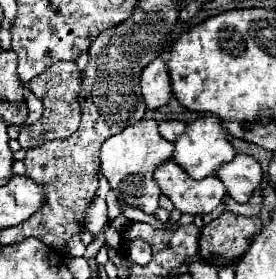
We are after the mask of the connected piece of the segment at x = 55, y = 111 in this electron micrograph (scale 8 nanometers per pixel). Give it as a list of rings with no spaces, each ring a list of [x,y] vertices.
[[[56,62],[54,66],[48,66],[42,74],[34,76],[28,82],[30,90],[34,96],[38,96],[44,102],[44,114],[38,122],[30,126],[20,128],[18,142],[24,150],[36,148],[48,140],[58,140],[58,138],[68,138],[80,124],[80,86],[82,86],[82,72],[76,62]]]

